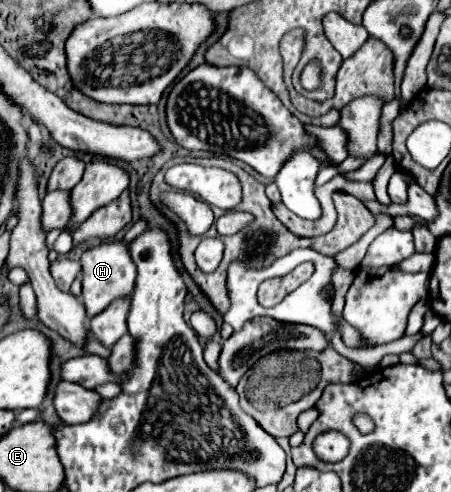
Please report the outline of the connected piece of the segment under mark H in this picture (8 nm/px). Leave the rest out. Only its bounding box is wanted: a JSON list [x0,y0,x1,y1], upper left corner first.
[80,239,136,319]

